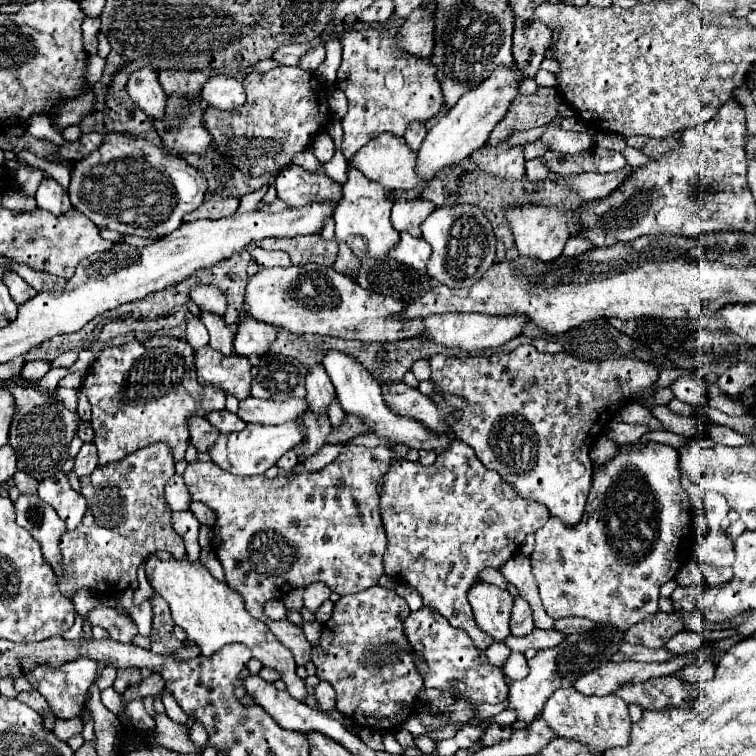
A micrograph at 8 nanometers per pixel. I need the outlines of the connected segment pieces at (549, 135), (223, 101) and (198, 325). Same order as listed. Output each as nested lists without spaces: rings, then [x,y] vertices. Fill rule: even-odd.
[[[549,124],[539,140],[549,150],[557,150],[557,152],[563,152],[563,154],[577,154],[577,152],[587,150],[587,148],[593,146],[591,134],[563,130],[561,126],[555,126],[555,124]]]
[[[215,74],[203,86],[201,98],[211,108],[235,110],[245,102],[245,90],[243,90],[243,84],[241,84],[239,78],[225,76],[225,74]]]
[[[189,318],[187,322],[187,336],[185,340],[191,344],[191,348],[197,352],[209,344],[209,334],[199,318]]]

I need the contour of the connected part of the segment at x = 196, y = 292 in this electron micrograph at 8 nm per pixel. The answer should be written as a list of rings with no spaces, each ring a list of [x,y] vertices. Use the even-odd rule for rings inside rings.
[[[197,286],[197,288],[193,288],[191,290],[191,300],[201,310],[207,310],[207,312],[217,314],[217,316],[223,316],[225,308],[227,308],[225,296],[217,288],[213,288],[213,286]]]

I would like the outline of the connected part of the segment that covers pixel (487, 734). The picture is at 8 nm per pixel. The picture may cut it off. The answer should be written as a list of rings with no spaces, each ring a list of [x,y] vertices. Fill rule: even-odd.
[[[493,724],[493,726],[489,726],[489,728],[483,732],[481,740],[483,740],[485,746],[489,746],[491,742],[497,742],[497,740],[501,740],[501,738],[509,738],[509,734],[511,734],[511,728],[509,728],[509,726],[497,726],[497,724]]]

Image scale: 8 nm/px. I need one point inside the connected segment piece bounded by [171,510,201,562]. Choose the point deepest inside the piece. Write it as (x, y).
(185, 524)

